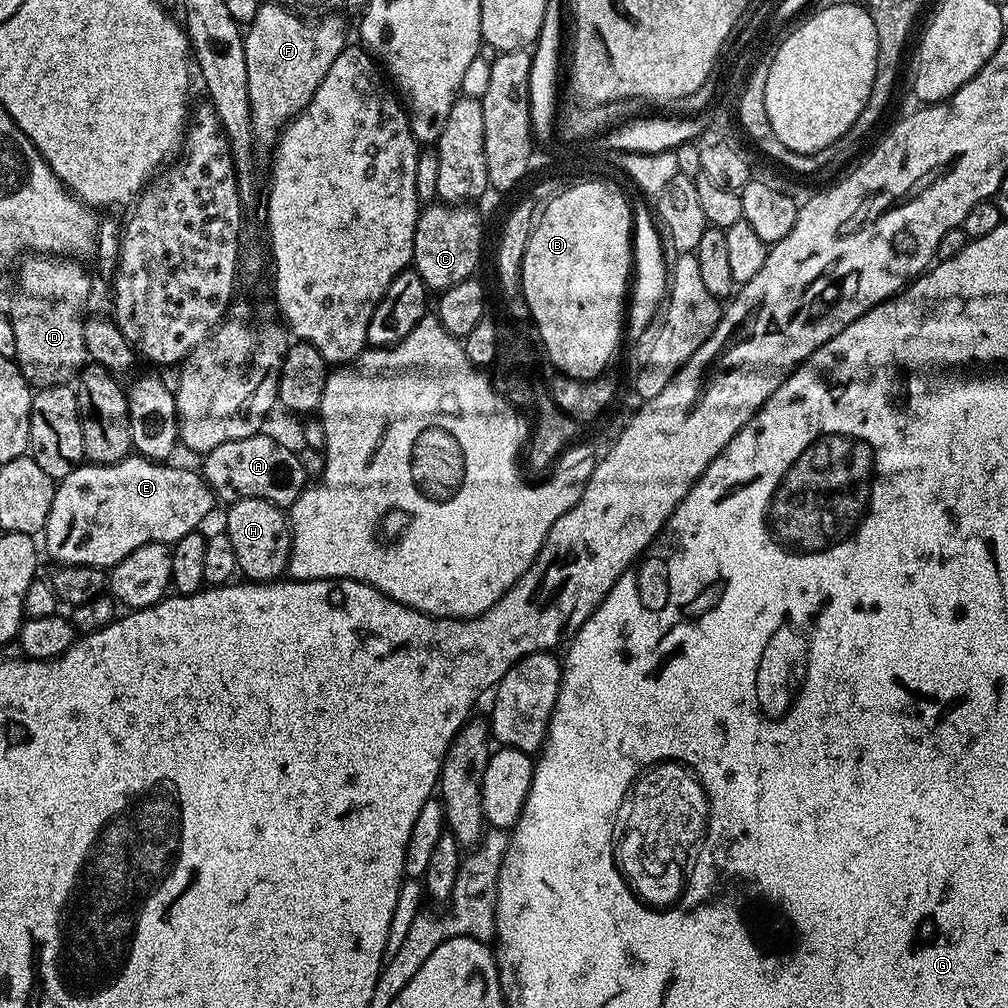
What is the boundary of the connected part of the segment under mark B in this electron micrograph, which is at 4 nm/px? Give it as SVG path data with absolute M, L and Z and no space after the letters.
M586 185L584 188L571 188L570 191L568 191L568 196L560 196L560 200L557 204L552 204L551 210L548 211L548 213L545 214L544 217L542 217L540 220L535 221L535 225L532 229L532 232L528 236L528 244L525 246L523 251L523 265L522 265L522 271L526 274L526 283L528 284L528 300L530 302L529 306L531 308L536 308L536 317L531 319L531 323L535 324L536 328L540 333L542 334L542 342L546 346L546 350L548 351L548 357L552 360L553 365L563 375L566 376L572 376L574 379L578 380L593 380L596 377L600 376L601 373L605 371L609 366L607 366L608 363L612 360L612 355L616 352L616 347L620 344L620 328L622 332L622 325L625 323L626 320L626 297L629 295L630 292L630 277L633 275L633 255L632 255L632 241L633 241L633 215L632 210L630 207L630 200L627 195L625 195L624 192L619 194L618 196L611 196L611 193L608 192L610 188L603 188L601 185Z

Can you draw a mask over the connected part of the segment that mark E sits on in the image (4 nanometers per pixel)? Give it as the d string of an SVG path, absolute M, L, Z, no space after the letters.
M130 454L124 459L114 464L83 464L75 468L64 480L57 483L54 502L51 503L50 514L47 516L45 524L44 538L46 538L46 548L49 554L62 566L67 567L88 567L99 568L101 570L111 569L126 558L128 554L133 553L139 546L148 544L167 544L169 546L181 540L188 533L197 531L200 525L212 512L214 506L218 504L218 499L214 495L211 487L206 483L201 473L196 473L186 468L178 468L175 464L166 462L151 461L139 454Z

